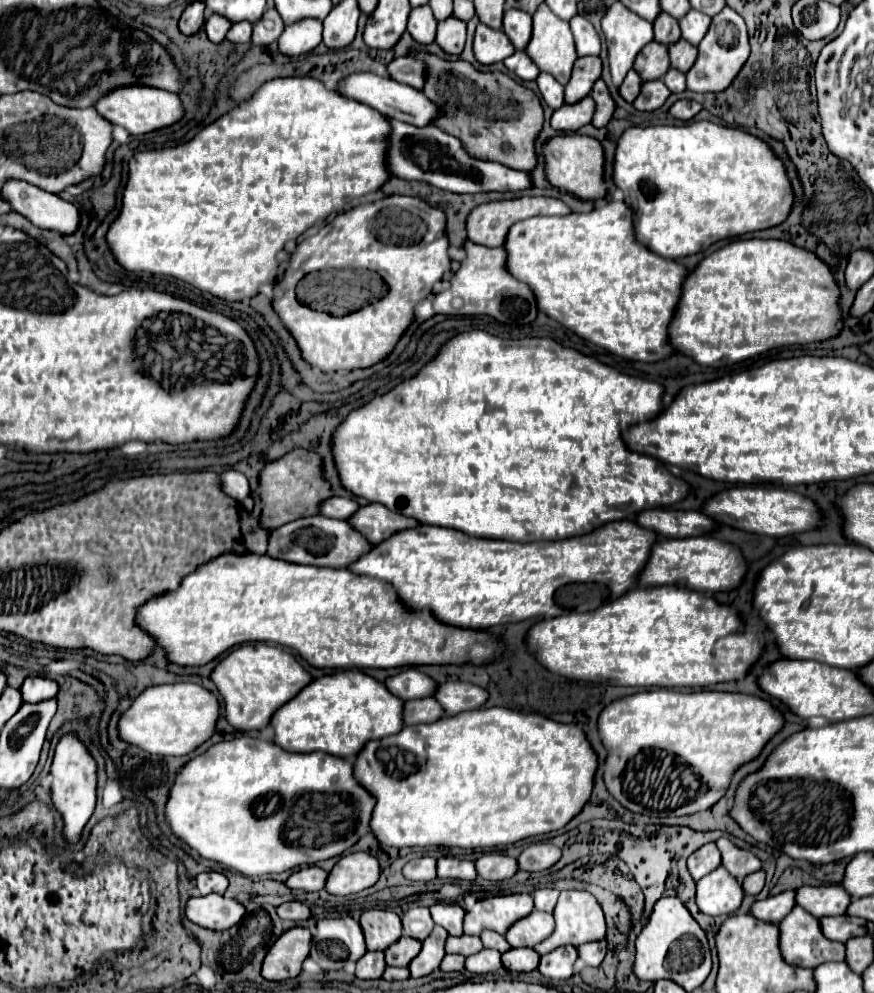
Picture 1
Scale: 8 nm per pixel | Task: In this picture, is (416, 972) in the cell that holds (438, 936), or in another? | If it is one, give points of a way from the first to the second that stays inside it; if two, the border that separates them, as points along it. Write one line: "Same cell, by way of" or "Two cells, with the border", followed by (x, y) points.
Same cell, by way of (434, 958)

